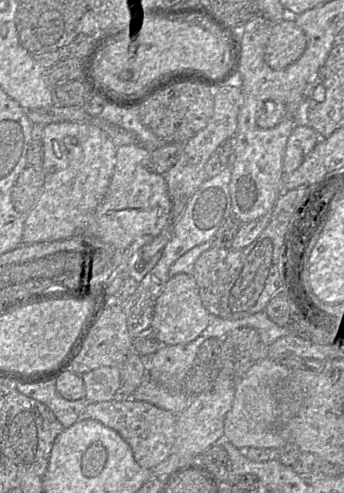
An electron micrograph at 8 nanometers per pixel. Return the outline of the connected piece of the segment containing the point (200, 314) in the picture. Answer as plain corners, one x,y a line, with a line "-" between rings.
192,274
171,277
156,301
151,326
163,345
187,344
195,340
209,325
210,312
203,305
197,282

